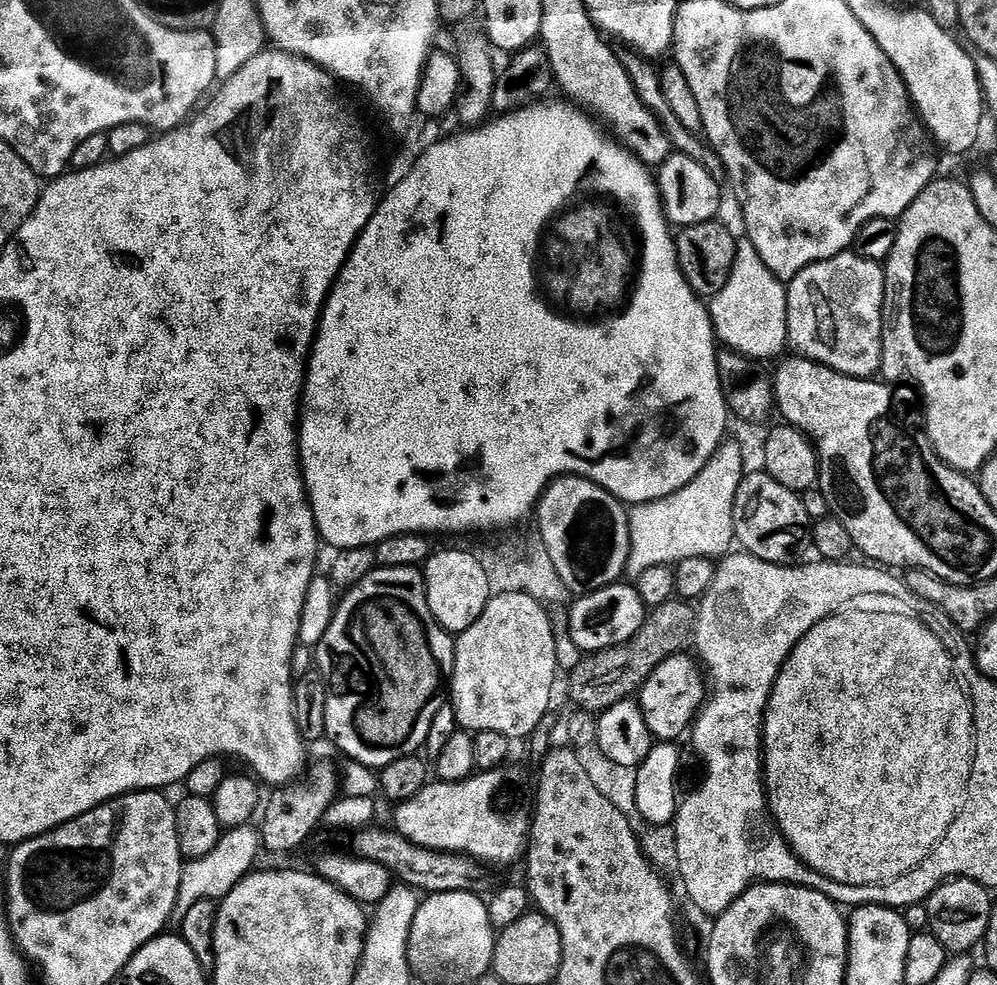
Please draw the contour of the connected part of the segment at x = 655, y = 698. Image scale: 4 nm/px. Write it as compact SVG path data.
M688 654L666 658L666 662L662 662L656 667L654 674L650 674L650 678L638 693L640 709L644 712L648 729L651 730L657 741L679 741L679 736L684 731L685 735L693 727L696 717L700 715L706 703L705 673L702 671L701 665L695 659L693 660L688 657Z

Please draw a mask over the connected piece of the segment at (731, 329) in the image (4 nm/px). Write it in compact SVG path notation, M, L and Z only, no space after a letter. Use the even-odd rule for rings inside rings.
M751 240L739 241L730 282L711 297L710 315L717 341L725 349L744 357L776 356L789 347L787 287L762 262Z

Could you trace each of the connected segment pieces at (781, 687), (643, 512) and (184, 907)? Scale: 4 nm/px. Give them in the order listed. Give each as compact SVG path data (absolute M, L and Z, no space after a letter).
M888 608L888 616L884 612L848 612L848 616L827 616L814 630L810 630L796 643L796 649L788 656L788 661L784 663L780 673L776 676L776 681L771 688L771 699L767 707L767 713L763 719L763 777L766 781L768 806L775 819L776 827L781 835L785 837L792 851L796 853L807 864L816 864L820 872L828 872L828 876L836 876L836 880L852 880L852 884L872 884L872 880L888 880L888 876L900 876L904 868L912 868L936 840L940 840L940 832L948 828L948 820L956 816L956 808L960 808L960 796L964 796L964 780L968 780L968 764L972 764L972 712L968 712L968 700L964 700L964 692L960 692L960 684L956 684L956 676L952 676L952 664L948 661L948 656L944 655L944 648L936 644L936 636L931 636L932 632L924 632L916 620L908 620L908 616L900 616L900 612L892 612Z
M707 463L694 478L682 490L670 494L666 498L658 498L654 502L635 505L628 513L628 525L632 535L632 552L628 555L627 575L632 578L639 578L650 566L677 566L686 559L694 559L699 556L711 558L723 558L733 551L732 544L736 540L734 530L734 502L738 494L738 478L736 472L726 474L730 478L714 480L714 464Z
M252 826L227 829L221 835L218 846L214 846L214 850L206 854L206 858L188 860L185 863L180 897L176 903L175 915L177 917L183 918L192 907L203 900L223 901L224 897L229 896L241 884L245 876L257 867L256 855L262 852L262 836L257 829L257 833L254 829L255 827Z

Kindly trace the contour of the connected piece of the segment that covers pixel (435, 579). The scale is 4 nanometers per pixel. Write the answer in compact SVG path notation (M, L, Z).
M448 548L445 552L440 550L433 551L428 557L427 564L423 565L424 585L428 588L428 607L427 611L432 612L432 616L451 634L459 634L470 630L474 622L486 610L488 601L492 599L493 593L490 588L490 578L488 572L483 568L479 555L475 551L463 552L460 548Z

